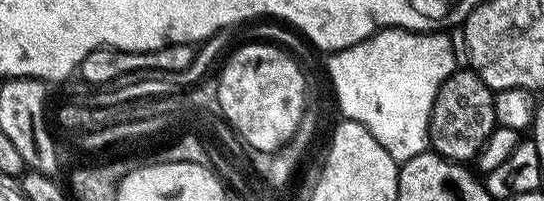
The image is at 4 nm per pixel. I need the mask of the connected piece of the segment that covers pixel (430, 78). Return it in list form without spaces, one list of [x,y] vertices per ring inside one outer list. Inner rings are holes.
[[[388,27],[328,57],[327,73],[346,120],[364,125],[396,163],[428,152],[433,99],[437,99],[441,83],[457,68],[453,43],[446,32]]]

